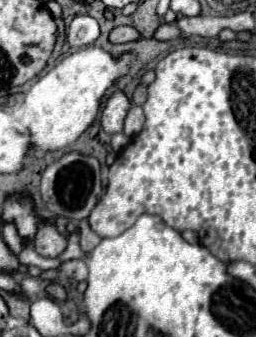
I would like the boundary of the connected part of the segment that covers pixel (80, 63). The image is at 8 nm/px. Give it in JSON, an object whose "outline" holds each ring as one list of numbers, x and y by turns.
{"outline":[[87,45,81,51,75,51,69,57,65,57,47,75,35,81,25,97,25,103,33,115,31,155,35,157,47,151,63,149,71,145,85,129,89,129,99,113,99,105,101,105,105,91,119,77,127,75,133,61,135,61,135,53,131,51,119,57,113,57,109,51,97,45]]}

